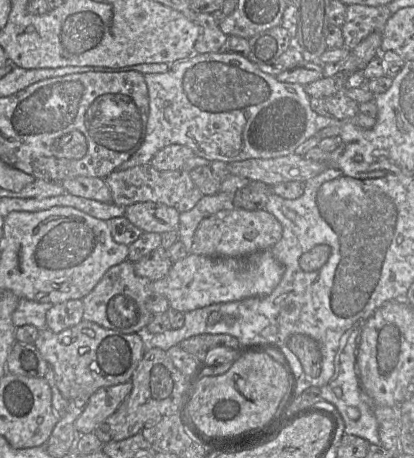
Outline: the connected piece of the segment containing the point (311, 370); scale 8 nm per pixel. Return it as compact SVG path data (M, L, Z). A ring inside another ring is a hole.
M295 333L286 339L285 344L298 357L304 373L316 379L322 366L322 355L316 340L309 335Z

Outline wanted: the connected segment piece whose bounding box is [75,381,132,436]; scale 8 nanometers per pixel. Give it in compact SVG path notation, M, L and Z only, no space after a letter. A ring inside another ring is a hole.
M132 383L107 386L94 392L75 421L75 429L78 436L92 433L96 427L111 416L132 390Z

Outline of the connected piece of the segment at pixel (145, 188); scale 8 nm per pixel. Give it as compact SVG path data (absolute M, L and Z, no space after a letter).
M150 163L126 170L115 170L105 180L111 190L112 202L123 207L151 201L165 204L183 213L191 210L203 196L186 169L160 171Z

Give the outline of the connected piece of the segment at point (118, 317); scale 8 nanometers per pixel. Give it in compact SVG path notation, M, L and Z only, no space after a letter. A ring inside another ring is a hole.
M125 260L111 267L93 290L82 299L83 319L119 333L143 333L154 315L148 310L147 302L152 293L152 281L138 276L133 263Z

